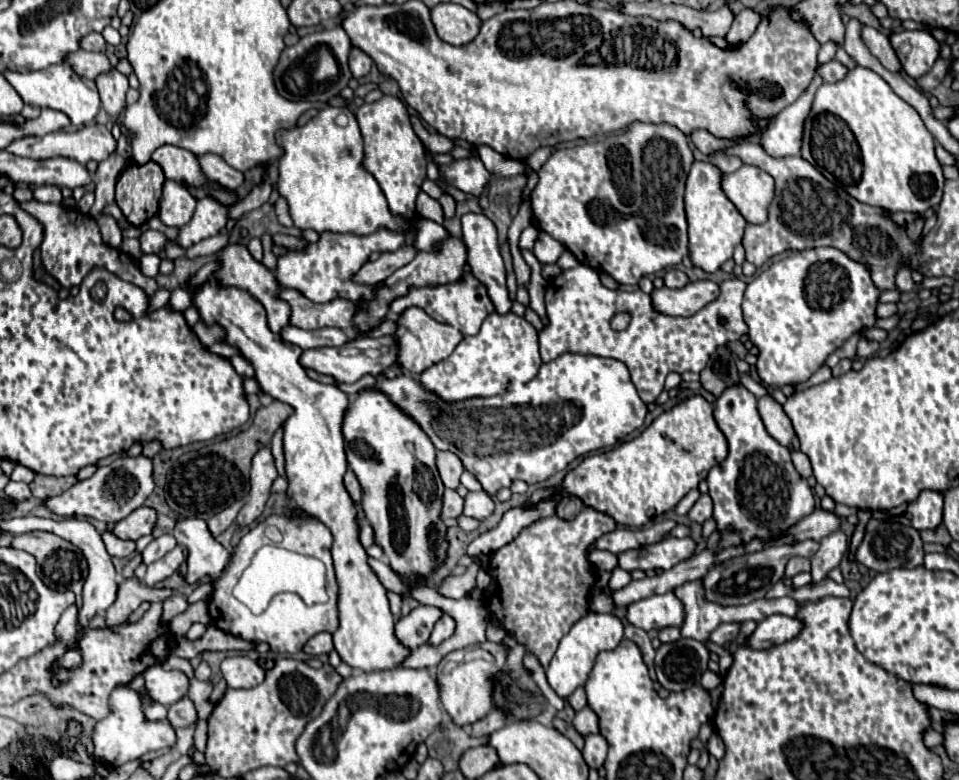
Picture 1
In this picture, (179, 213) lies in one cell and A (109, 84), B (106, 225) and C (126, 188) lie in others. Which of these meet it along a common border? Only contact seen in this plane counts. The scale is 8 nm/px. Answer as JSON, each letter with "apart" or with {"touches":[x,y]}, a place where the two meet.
{"A":"apart","B":"apart","C":{"touches":[160,197]}}

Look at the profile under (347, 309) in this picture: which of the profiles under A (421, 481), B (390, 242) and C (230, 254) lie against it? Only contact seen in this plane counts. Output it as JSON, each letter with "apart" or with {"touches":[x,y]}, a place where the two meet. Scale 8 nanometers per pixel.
{"A":"apart","B":{"touches":[319,302]},"C":{"touches":[288,304]}}

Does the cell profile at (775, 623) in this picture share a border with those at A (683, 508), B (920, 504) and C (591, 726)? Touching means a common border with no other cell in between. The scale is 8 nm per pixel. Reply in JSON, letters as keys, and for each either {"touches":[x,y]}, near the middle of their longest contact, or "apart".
{"A":"apart","B":"apart","C":"apart"}

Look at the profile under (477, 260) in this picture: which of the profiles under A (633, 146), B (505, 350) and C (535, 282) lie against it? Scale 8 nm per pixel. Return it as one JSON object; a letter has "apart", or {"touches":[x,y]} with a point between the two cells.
{"A":"apart","B":{"touches":[500,313]},"C":"apart"}

